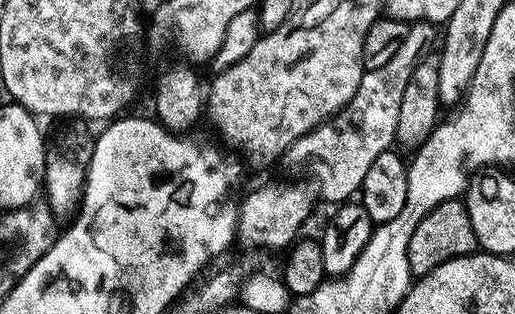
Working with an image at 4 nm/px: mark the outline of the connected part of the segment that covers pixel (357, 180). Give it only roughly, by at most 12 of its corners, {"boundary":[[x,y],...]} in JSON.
{"boundary":[[411,23],[350,101],[292,142],[330,206],[391,151],[400,101],[435,25]]}

